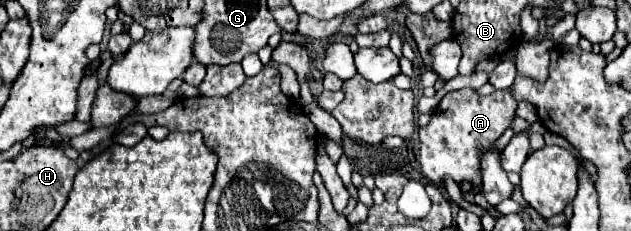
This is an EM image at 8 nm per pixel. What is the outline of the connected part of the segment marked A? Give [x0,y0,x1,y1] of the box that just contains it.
[419,88,517,188]

